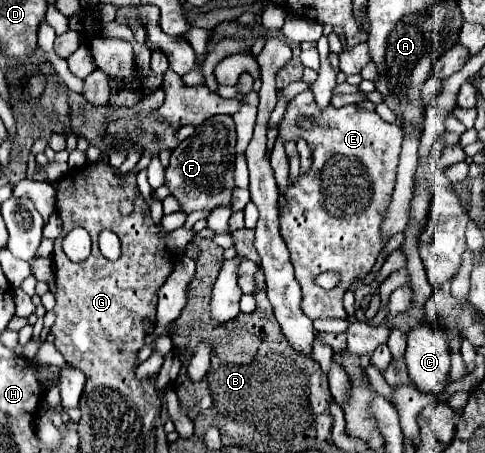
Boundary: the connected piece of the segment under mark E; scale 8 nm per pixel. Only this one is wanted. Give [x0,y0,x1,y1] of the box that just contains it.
[280,91,402,319]

